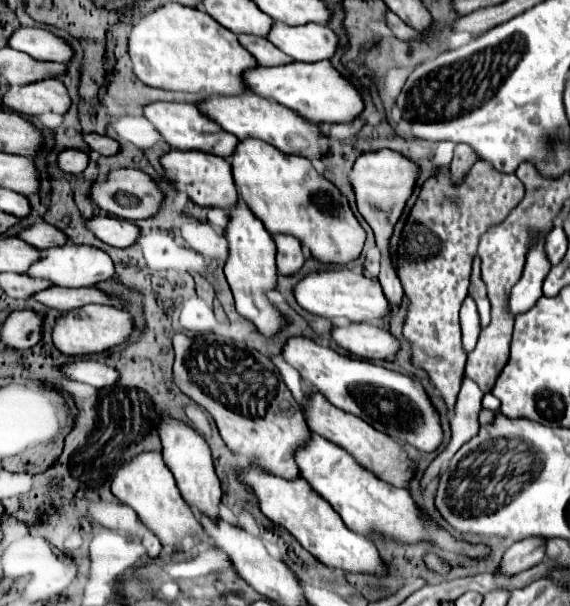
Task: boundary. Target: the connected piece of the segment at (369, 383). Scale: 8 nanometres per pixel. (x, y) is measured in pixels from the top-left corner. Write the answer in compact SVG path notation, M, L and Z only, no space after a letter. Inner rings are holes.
M306 337L288 339L282 347L282 357L300 373L306 383L324 393L334 407L364 419L374 429L390 435L396 441L408 443L418 451L432 453L440 445L442 429L438 413L432 407L422 385L412 377L388 371L364 359L340 355L334 349L322 347Z

